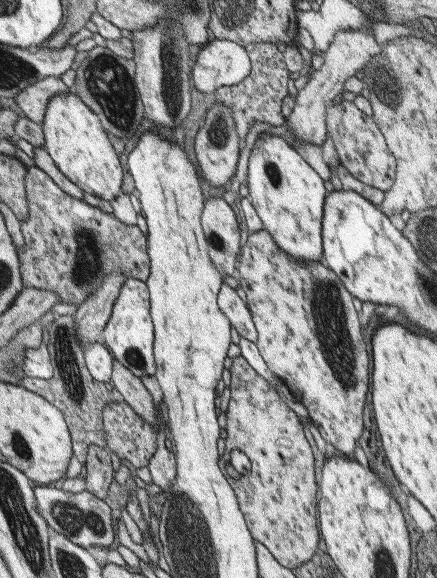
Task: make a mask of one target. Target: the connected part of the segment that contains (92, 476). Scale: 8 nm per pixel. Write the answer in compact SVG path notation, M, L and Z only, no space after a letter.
M91 445L85 466L88 491L106 499L115 476L111 454L102 446Z

